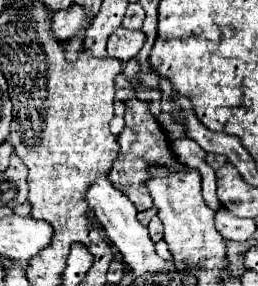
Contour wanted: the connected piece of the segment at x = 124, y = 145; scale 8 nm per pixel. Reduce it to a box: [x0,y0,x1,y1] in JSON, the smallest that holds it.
[107,98,179,210]

